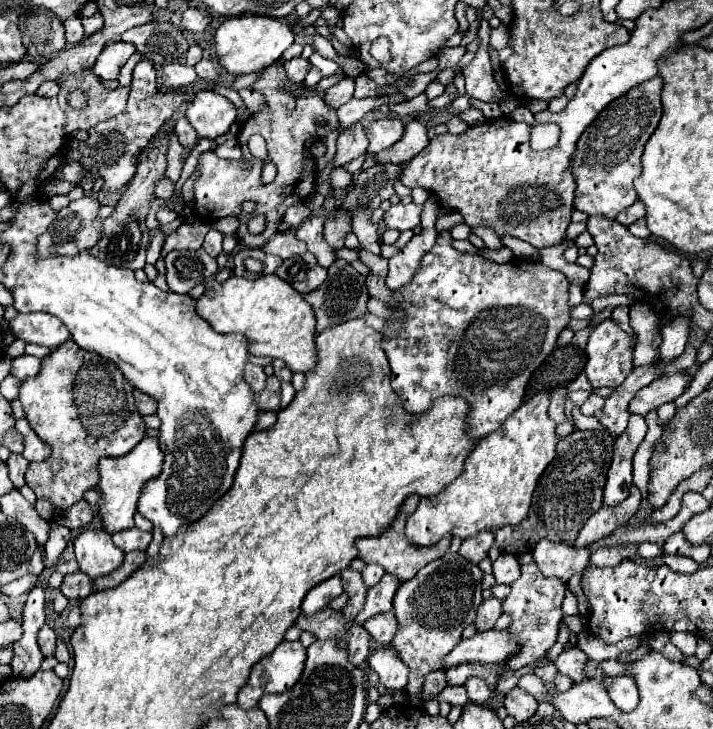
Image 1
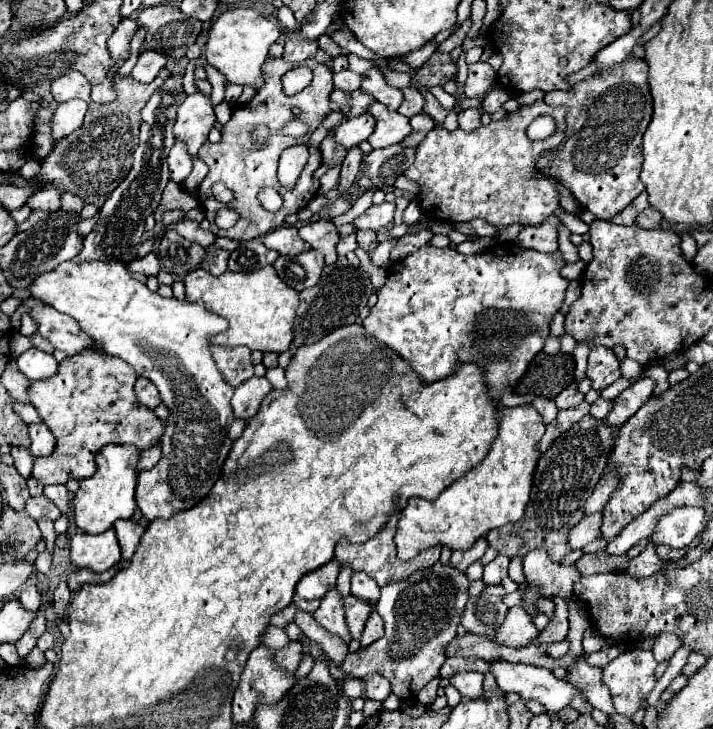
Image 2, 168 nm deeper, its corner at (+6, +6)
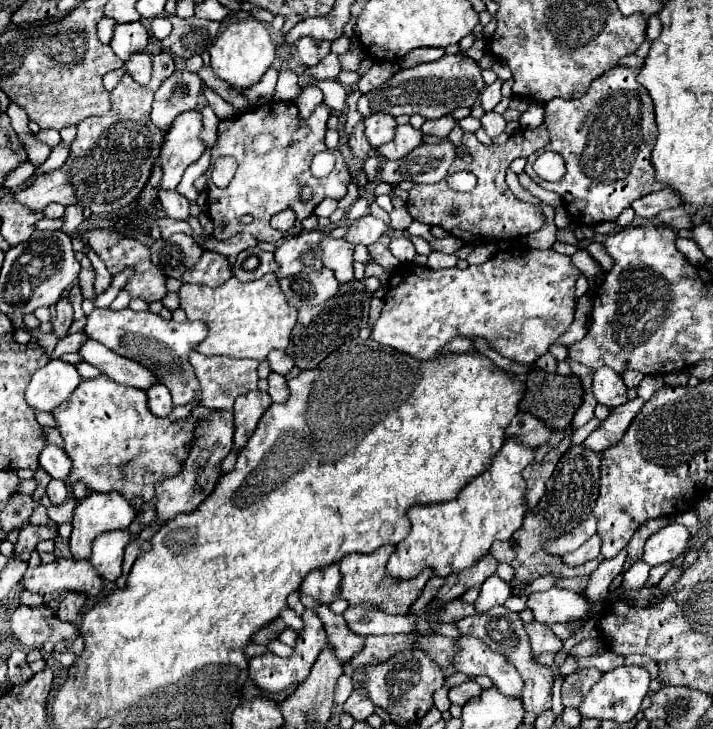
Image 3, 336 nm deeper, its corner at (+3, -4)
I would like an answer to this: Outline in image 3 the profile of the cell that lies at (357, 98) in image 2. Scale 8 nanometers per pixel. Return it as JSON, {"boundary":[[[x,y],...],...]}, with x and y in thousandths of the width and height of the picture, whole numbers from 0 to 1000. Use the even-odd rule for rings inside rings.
{"boundary":[[[648,71],[634,77],[623,74],[612,85],[561,96],[547,110],[541,110],[536,121],[525,121],[522,126],[508,129],[502,137],[502,151],[508,159],[519,159],[522,154],[541,154],[550,159],[589,156],[595,162],[620,162],[634,156],[645,145],[665,145],[679,118],[682,115],[676,107],[676,93],[670,91],[670,85]]]}

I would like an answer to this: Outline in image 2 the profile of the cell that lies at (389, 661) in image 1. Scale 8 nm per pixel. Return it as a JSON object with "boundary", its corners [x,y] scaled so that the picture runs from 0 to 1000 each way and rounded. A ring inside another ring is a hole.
{"boundary":[[[518,925],[512,927],[512,936],[515,936],[515,957],[540,960],[548,952],[548,936],[534,925]]]}

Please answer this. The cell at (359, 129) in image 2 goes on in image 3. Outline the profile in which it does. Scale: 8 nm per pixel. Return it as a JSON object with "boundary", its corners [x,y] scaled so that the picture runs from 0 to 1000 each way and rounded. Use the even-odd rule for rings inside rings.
{"boundary":[[[522,156],[511,165],[513,170],[513,189],[519,189],[519,198],[525,203],[553,192],[553,181],[555,181],[555,162],[547,159],[547,156]]]}

